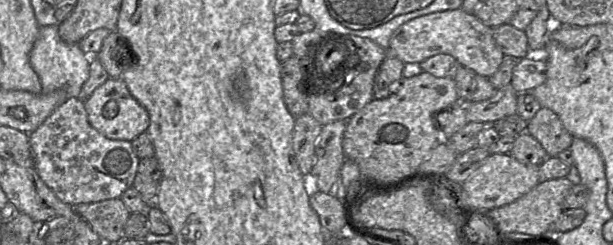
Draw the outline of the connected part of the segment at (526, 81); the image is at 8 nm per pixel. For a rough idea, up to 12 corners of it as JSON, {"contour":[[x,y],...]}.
{"contour":[[530,52],[515,65],[509,86],[530,93],[545,82],[547,62]]}

